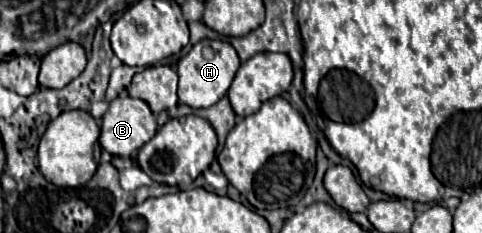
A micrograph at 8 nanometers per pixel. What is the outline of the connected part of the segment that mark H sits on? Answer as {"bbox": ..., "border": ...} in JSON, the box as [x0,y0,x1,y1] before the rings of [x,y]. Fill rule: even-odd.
{"bbox":[178,40,240,108],"border":[[[200,40],[192,50],[178,62],[178,98],[190,108],[210,108],[214,106],[230,88],[236,72],[240,68],[240,58],[232,44],[222,40]]]}

